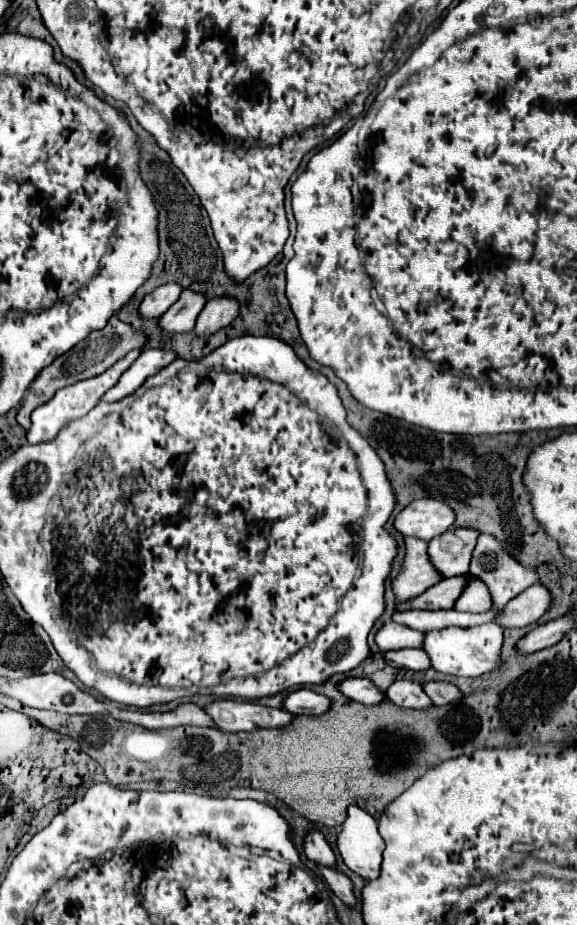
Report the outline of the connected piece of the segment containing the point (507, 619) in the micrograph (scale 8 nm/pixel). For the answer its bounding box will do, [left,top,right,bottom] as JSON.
[495,583,549,627]

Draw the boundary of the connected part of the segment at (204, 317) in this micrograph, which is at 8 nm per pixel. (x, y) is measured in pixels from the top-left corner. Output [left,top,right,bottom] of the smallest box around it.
[195,299,239,337]

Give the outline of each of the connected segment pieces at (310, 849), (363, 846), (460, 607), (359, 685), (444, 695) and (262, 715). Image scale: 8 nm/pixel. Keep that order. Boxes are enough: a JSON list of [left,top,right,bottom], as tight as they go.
[[303,827,335,867],[337,805,383,879],[455,578,491,613],[337,677,385,705],[421,681,461,705],[203,699,293,731]]

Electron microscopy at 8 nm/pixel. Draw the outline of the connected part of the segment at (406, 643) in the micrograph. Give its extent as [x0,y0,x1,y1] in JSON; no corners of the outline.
[375,623,423,651]

